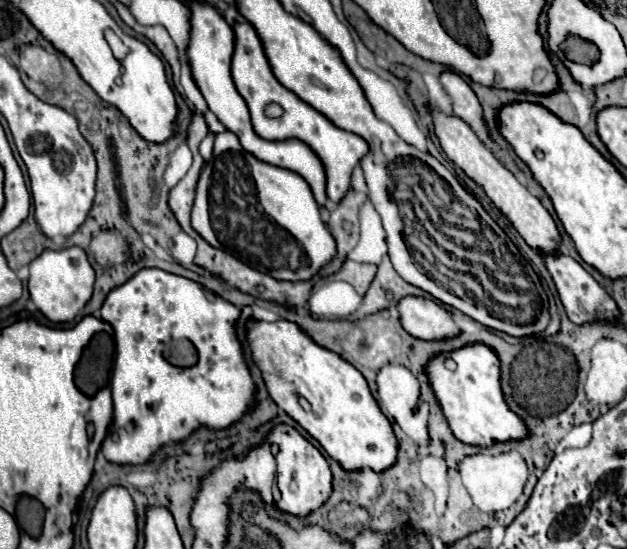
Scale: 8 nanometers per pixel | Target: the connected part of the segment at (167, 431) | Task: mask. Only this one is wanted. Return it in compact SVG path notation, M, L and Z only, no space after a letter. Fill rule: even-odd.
M156 267L140 269L126 283L114 287L106 295L100 313L102 319L114 327L116 339L116 363L110 381L110 389L114 391L114 417L100 447L108 461L122 465L146 463L162 443L176 443L176 439L188 437L188 433L192 433L192 429L200 425L224 429L230 423L238 421L254 405L256 383L250 377L234 331L240 309L224 301L204 285ZM172 341L192 341L198 355L196 365L170 365L170 361L160 355L160 345L168 345Z

